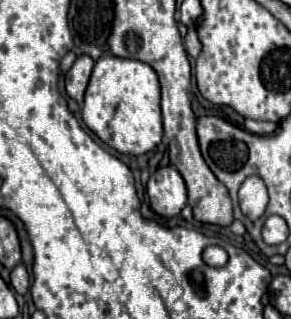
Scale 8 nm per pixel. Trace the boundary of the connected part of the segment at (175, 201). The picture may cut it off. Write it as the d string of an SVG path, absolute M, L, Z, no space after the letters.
M159 166L147 184L151 208L161 216L177 216L187 204L187 188L175 166Z

